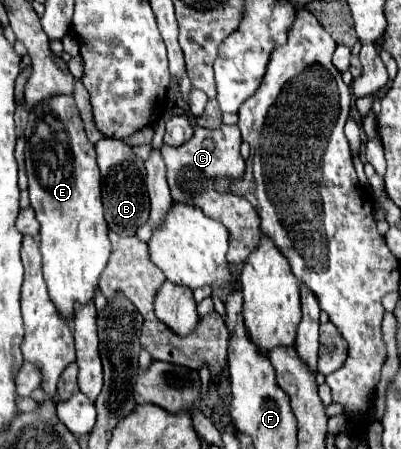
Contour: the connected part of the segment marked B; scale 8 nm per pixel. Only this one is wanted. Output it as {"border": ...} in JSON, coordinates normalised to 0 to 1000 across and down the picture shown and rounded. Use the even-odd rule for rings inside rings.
{"border":[[[247,310],[237,318],[242,367],[252,376],[252,430],[262,457],[262,492],[277,514],[302,523],[337,523],[337,514],[372,488],[372,439],[362,421],[362,367],[332,332],[292,310]]]}

